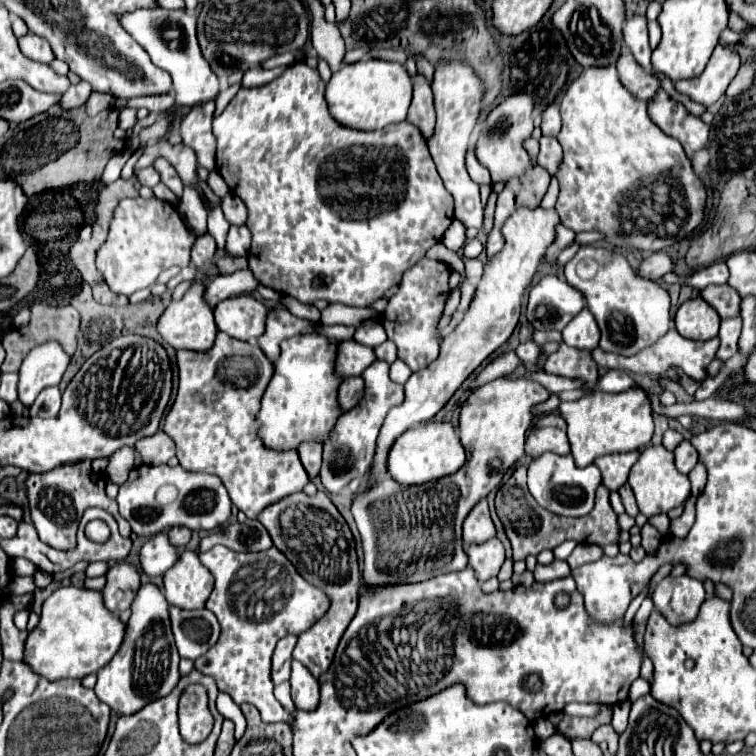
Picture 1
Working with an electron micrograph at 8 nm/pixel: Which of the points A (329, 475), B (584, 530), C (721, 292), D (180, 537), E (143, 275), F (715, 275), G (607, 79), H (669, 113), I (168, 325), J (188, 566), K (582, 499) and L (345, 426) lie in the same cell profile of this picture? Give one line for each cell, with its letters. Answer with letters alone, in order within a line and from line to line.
A L
B
C
D
E
F
G
H
I
J
K

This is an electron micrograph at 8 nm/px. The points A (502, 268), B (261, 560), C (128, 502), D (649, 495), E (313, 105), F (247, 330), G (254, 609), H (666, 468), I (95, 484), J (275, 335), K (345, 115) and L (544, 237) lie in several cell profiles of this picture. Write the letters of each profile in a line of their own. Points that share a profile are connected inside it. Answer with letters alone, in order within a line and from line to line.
A L
B G
C
D H
E
F
I
J
K

